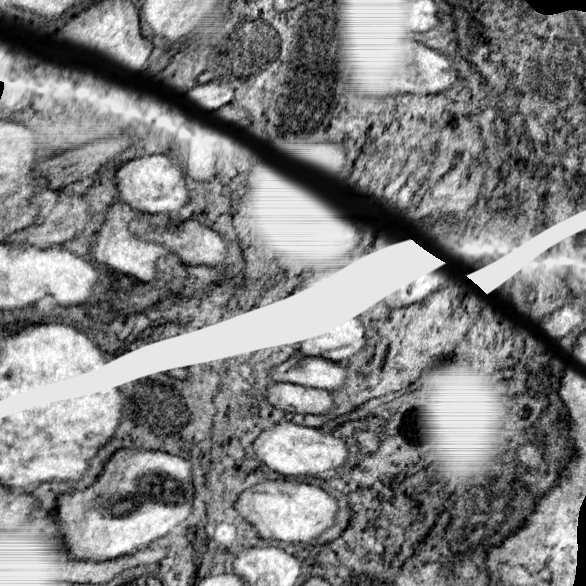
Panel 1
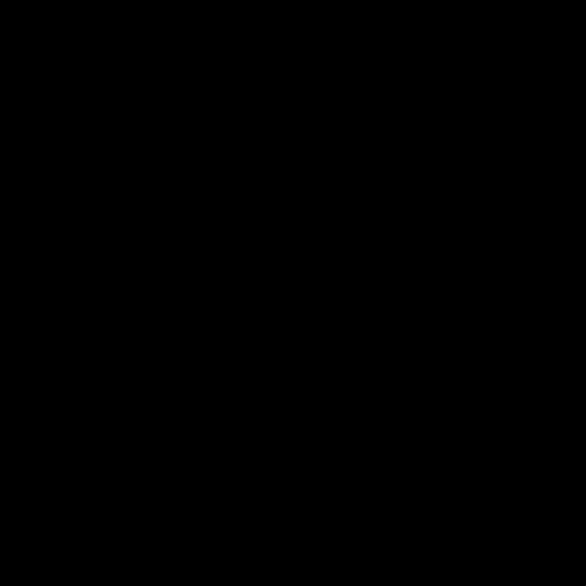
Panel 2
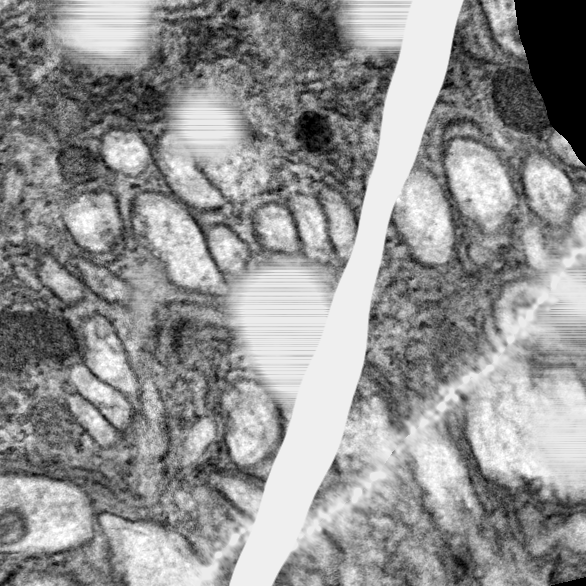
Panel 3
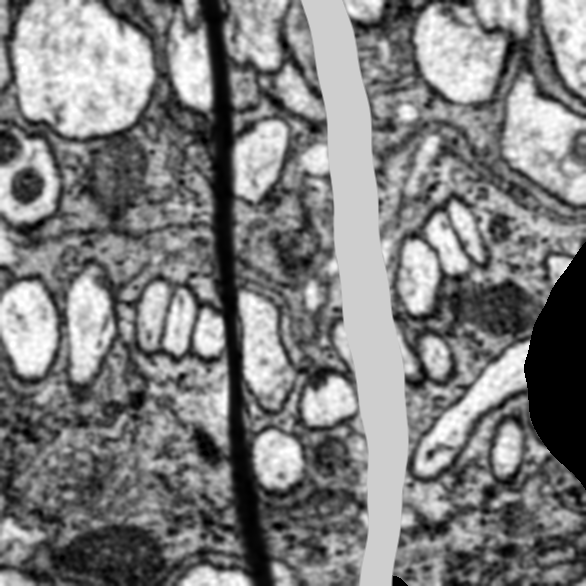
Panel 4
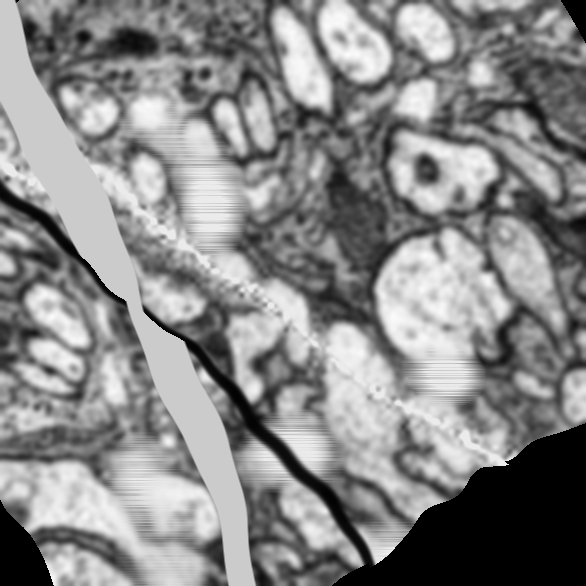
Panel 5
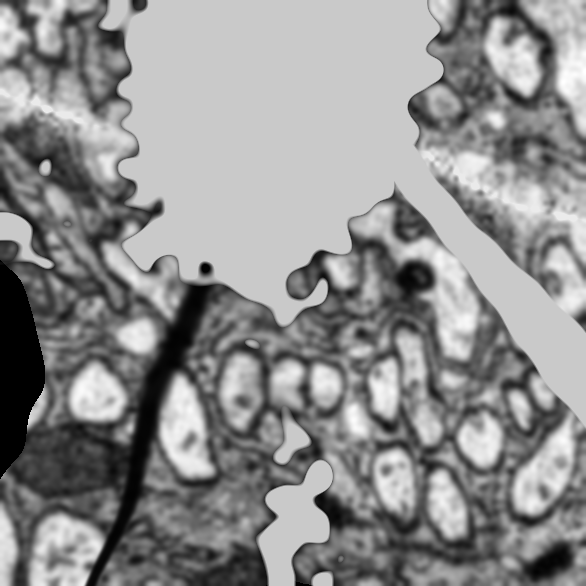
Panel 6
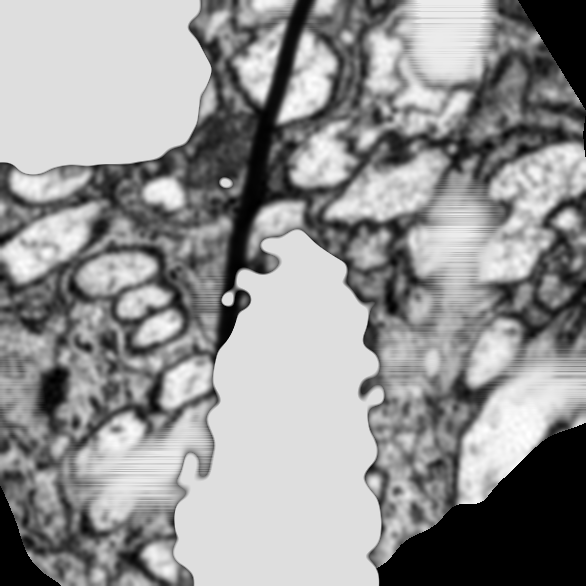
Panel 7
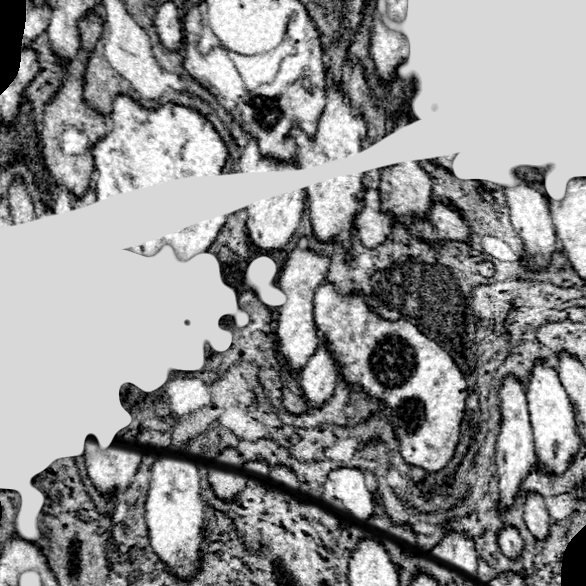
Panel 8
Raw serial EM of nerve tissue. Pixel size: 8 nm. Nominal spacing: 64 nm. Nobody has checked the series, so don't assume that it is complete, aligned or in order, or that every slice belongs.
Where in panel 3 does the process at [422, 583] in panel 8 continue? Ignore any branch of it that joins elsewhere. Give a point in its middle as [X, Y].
[123, 150]

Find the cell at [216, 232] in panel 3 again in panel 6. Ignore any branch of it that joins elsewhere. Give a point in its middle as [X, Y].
[384, 380]

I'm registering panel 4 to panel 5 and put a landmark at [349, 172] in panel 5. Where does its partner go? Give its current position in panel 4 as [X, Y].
[92, 234]

